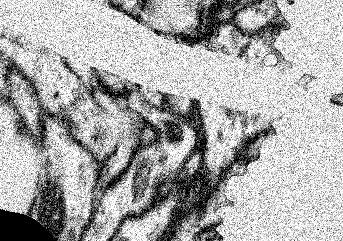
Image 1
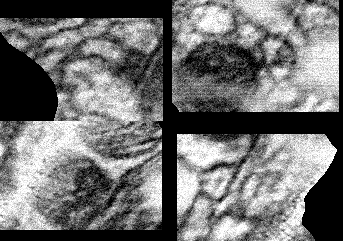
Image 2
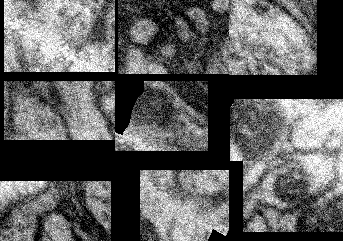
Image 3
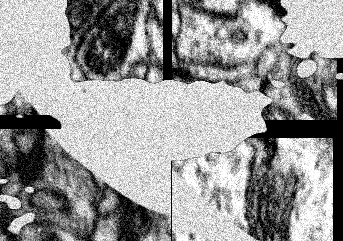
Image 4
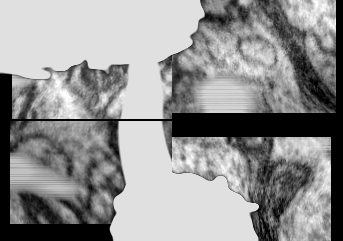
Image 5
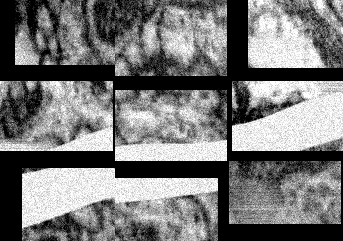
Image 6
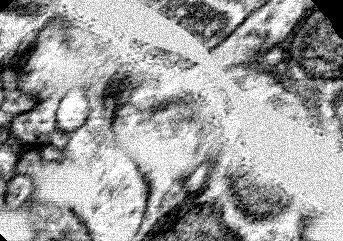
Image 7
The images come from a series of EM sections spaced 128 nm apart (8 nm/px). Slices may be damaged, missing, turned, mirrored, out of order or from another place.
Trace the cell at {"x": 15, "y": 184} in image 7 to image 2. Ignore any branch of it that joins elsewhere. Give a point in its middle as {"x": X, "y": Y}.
{"x": 215, "y": 183}

